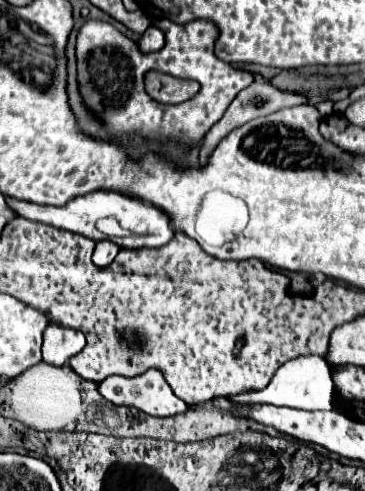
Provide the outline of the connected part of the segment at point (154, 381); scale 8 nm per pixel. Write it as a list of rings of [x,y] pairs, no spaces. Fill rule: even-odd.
[[[148,370],[134,378],[108,376],[100,382],[100,394],[112,404],[136,406],[150,416],[174,416],[188,406],[176,398],[158,370]]]

